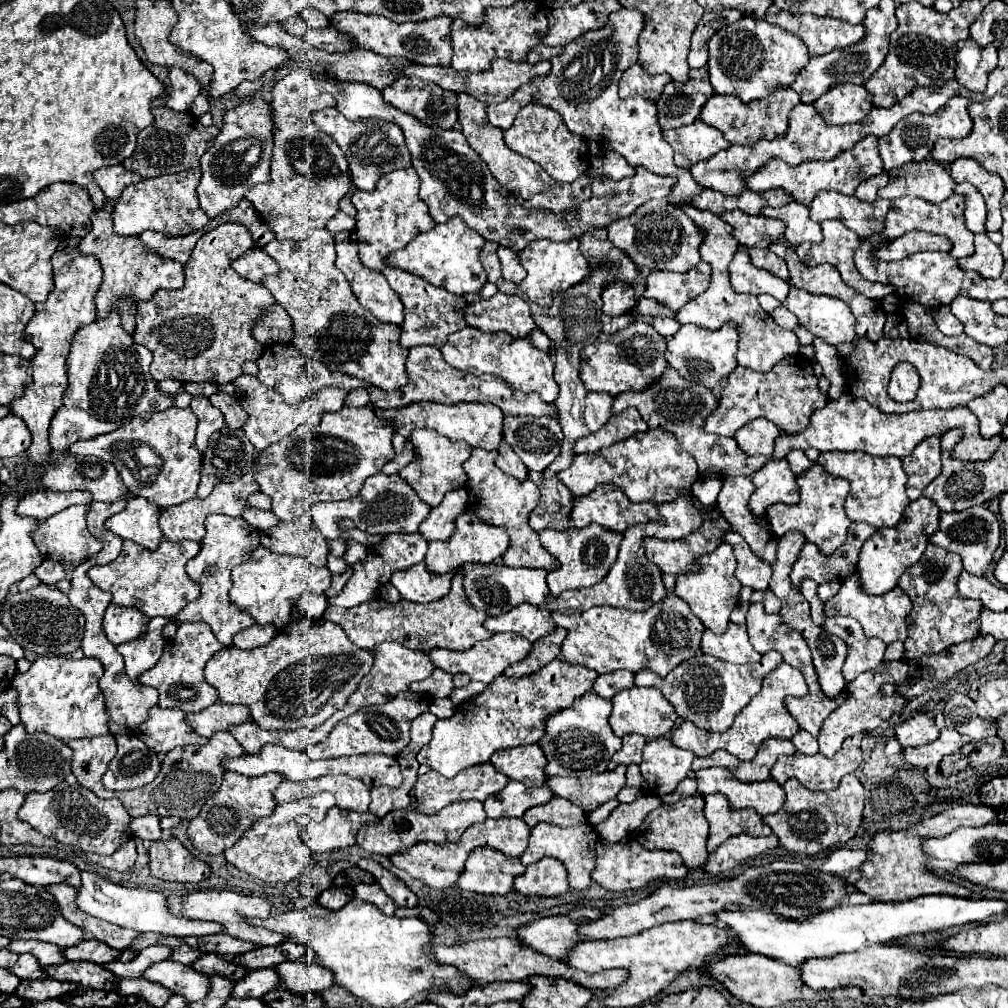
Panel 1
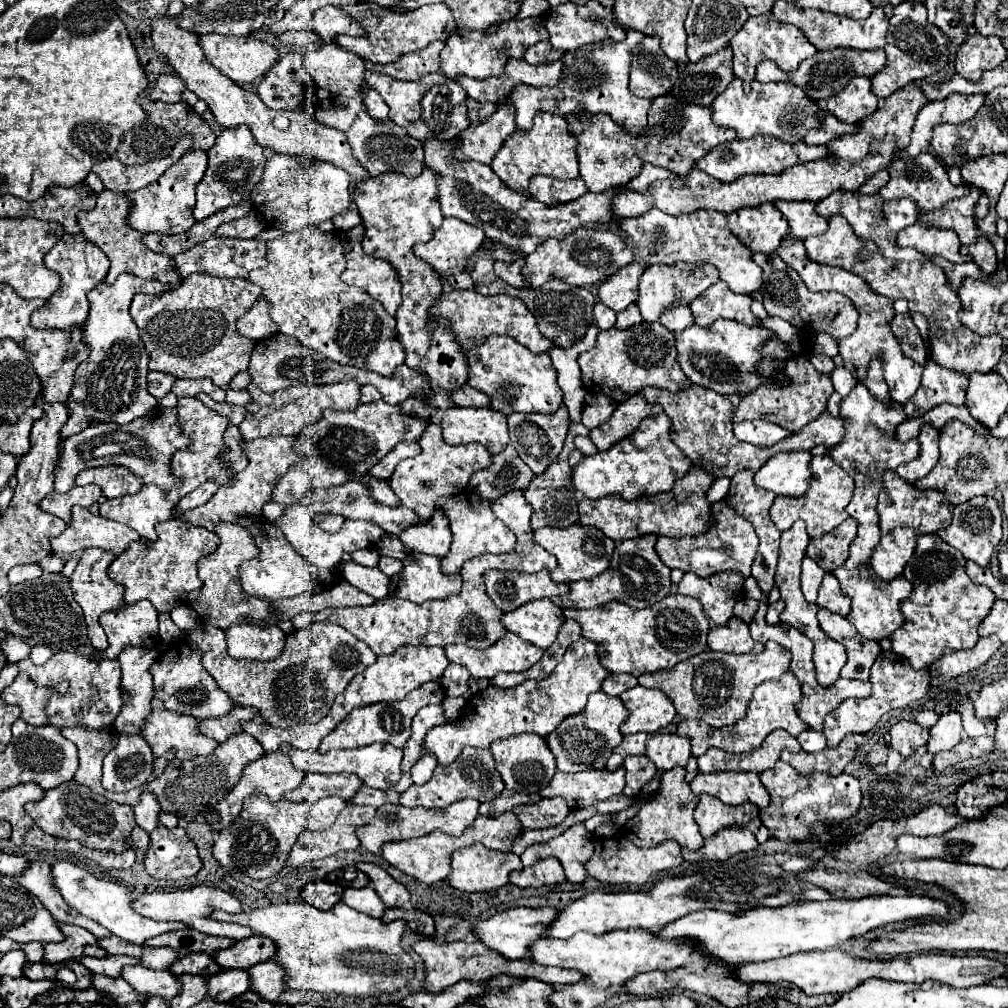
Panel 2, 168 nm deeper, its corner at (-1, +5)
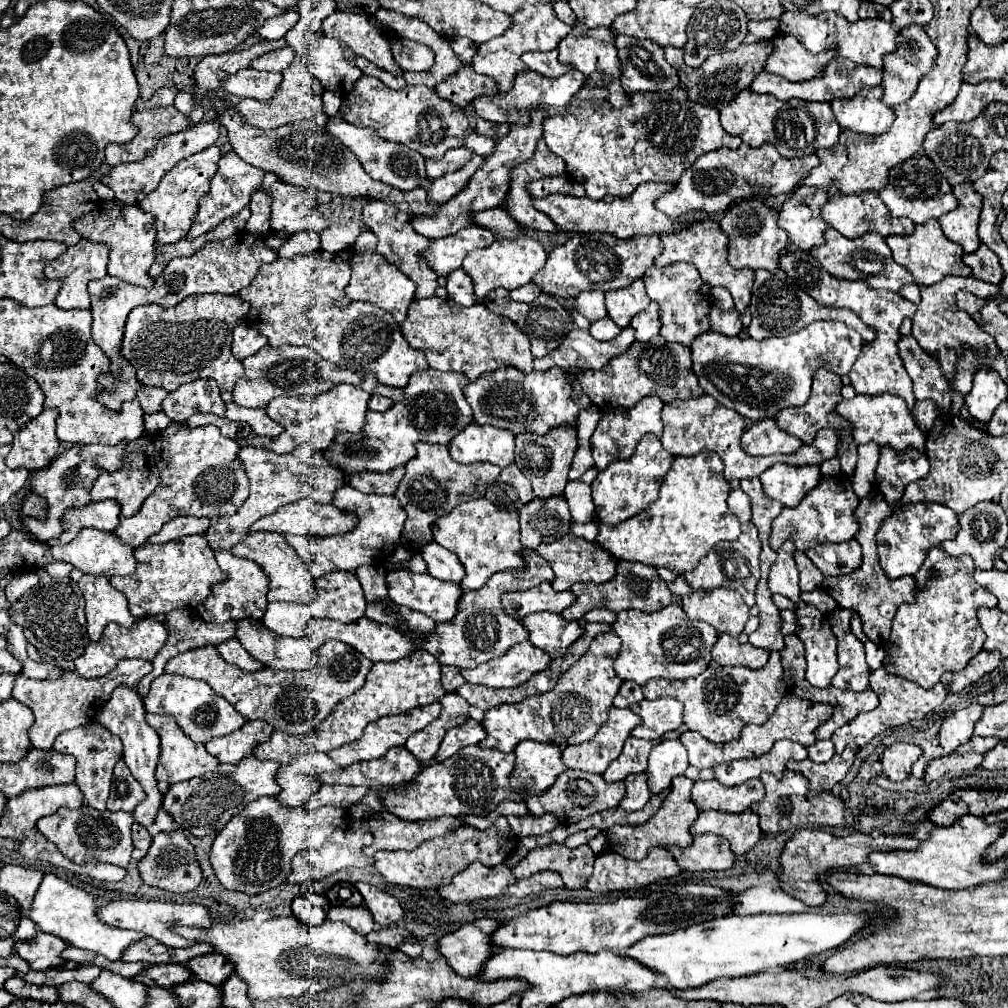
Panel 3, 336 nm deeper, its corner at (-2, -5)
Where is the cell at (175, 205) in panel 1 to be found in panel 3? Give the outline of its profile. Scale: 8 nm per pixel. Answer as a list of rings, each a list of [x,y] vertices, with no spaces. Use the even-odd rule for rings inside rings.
[[[209,147],[205,151],[199,151],[197,155],[191,155],[177,163],[159,183],[155,191],[151,191],[143,201],[141,209],[151,213],[155,217],[155,227],[157,227],[157,241],[159,243],[177,243],[185,239],[195,215],[197,215],[197,203],[203,195],[209,193],[209,183],[217,173],[217,163],[221,159],[219,147]]]

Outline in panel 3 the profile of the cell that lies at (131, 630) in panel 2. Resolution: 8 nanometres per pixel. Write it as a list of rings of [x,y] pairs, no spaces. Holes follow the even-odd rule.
[[[145,617],[133,623],[133,627],[121,627],[115,623],[109,623],[103,629],[103,635],[99,641],[91,641],[89,647],[85,649],[85,653],[81,657],[75,659],[75,671],[85,677],[85,679],[95,679],[95,677],[103,677],[107,675],[117,661],[121,659],[145,659],[145,661],[153,661],[153,657],[159,653],[159,649],[165,645],[167,639],[167,631],[163,627],[163,623],[155,621],[153,617]]]

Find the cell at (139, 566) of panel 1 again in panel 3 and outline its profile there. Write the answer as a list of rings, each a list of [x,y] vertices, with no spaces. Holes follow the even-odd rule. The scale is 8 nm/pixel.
[[[187,535],[161,547],[145,543],[133,553],[137,559],[135,573],[129,577],[115,575],[109,579],[109,583],[127,595],[129,611],[135,617],[153,617],[173,609],[193,609],[209,597],[213,585],[225,581],[225,573],[219,569],[215,553],[203,535]]]

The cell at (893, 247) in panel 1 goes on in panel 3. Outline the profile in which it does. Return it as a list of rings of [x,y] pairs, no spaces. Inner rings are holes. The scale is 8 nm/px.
[[[929,219],[929,223],[915,225],[911,235],[889,235],[887,245],[893,251],[893,259],[901,267],[905,267],[913,275],[915,283],[919,283],[919,285],[925,285],[925,287],[933,285],[933,283],[941,281],[945,275],[969,277],[969,267],[965,267],[965,263],[961,263],[963,249],[943,235],[937,219]]]

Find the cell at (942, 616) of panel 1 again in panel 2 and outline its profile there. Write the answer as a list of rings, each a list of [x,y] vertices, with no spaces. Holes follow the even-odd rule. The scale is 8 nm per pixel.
[[[928,533],[928,535],[920,537],[912,559],[904,567],[902,575],[914,585],[914,591],[912,591],[912,595],[908,599],[902,601],[900,609],[904,613],[906,621],[890,639],[892,639],[892,651],[906,657],[908,663],[914,669],[928,667],[932,661],[942,657],[942,651],[946,647],[950,647],[950,649],[970,649],[978,641],[978,625],[988,615],[996,595],[988,587],[974,585],[968,579],[968,575],[964,573],[964,563],[966,561],[964,561],[964,557],[962,557],[962,553],[958,549],[954,549],[946,541],[942,541],[936,533]]]

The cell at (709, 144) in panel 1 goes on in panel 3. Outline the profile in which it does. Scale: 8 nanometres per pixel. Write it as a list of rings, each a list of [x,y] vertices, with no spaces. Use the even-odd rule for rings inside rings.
[[[595,87],[589,89],[589,103],[581,105],[581,93],[577,93],[565,113],[551,115],[543,121],[547,147],[565,161],[567,173],[585,187],[589,199],[603,199],[609,193],[629,197],[647,181],[675,185],[679,175],[699,155],[719,147],[737,149],[743,143],[721,127],[715,107],[691,101],[687,89],[631,93],[627,95],[629,105],[619,109],[605,103],[607,97],[609,91],[605,87]]]

